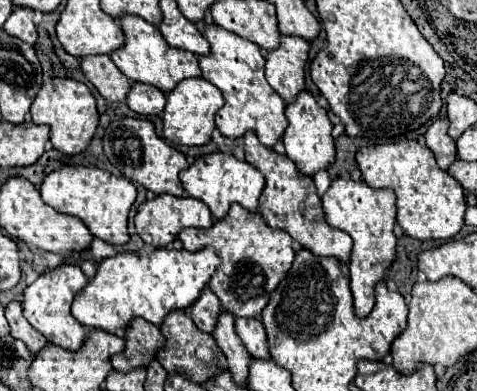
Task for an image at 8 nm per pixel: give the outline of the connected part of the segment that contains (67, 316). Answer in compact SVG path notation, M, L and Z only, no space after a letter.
M62 263L54 269L46 269L32 285L28 285L24 289L24 301L22 301L24 317L32 323L34 329L38 329L48 339L48 343L70 349L70 351L76 351L76 349L82 347L86 333L84 333L82 325L72 317L70 305L72 305L74 295L86 283L88 283L88 279L86 279L86 275L82 273L82 269L78 265Z

